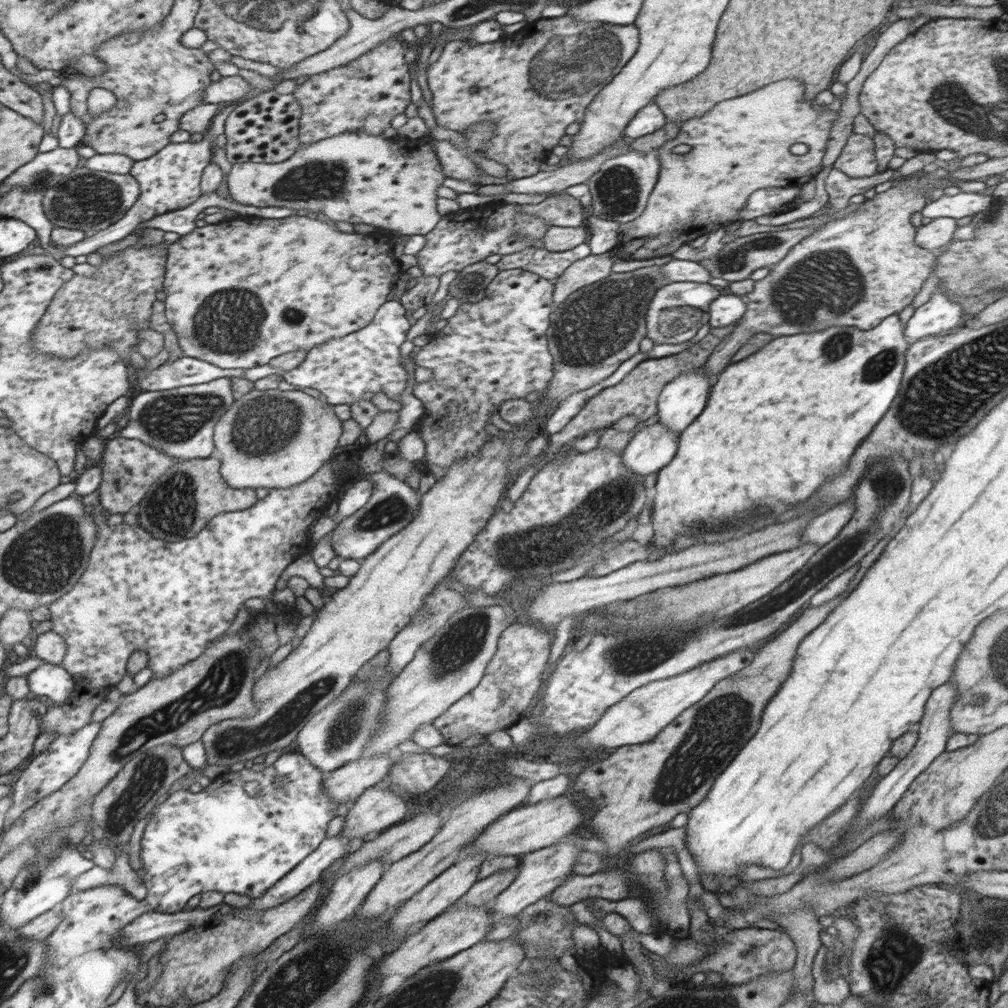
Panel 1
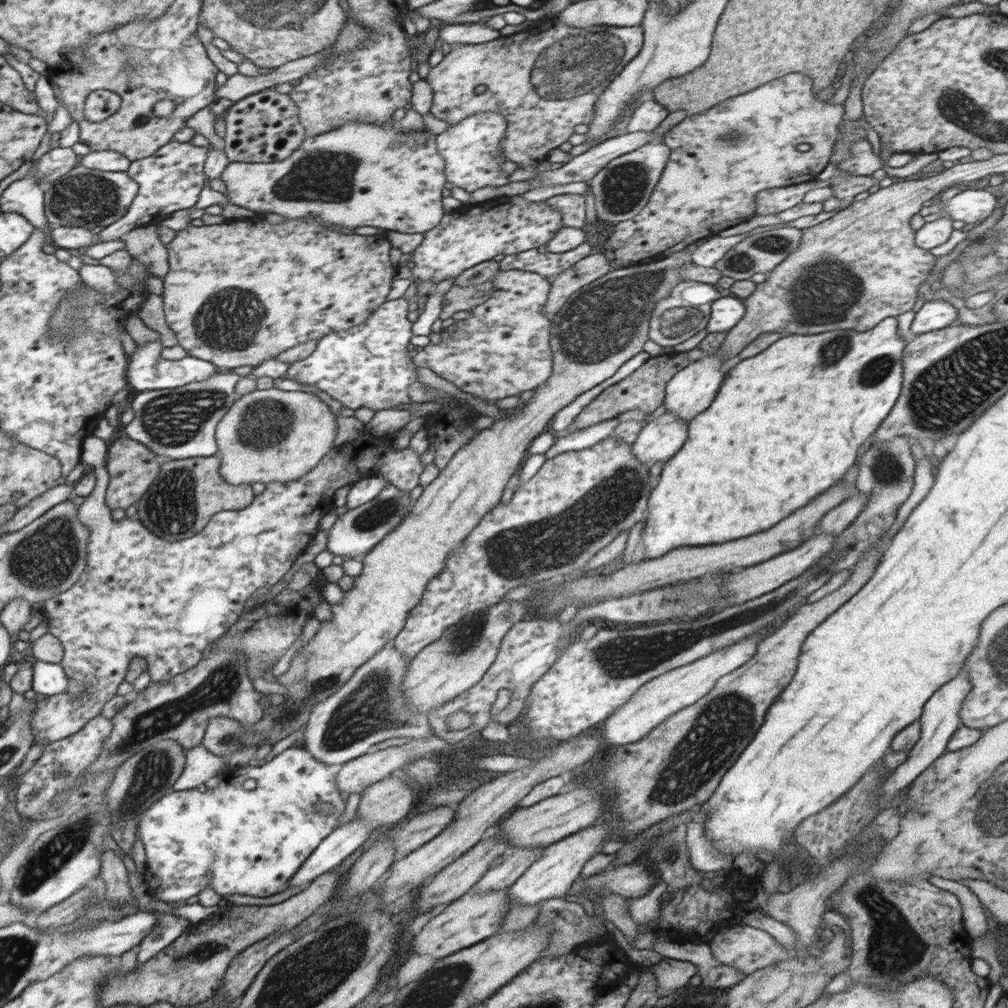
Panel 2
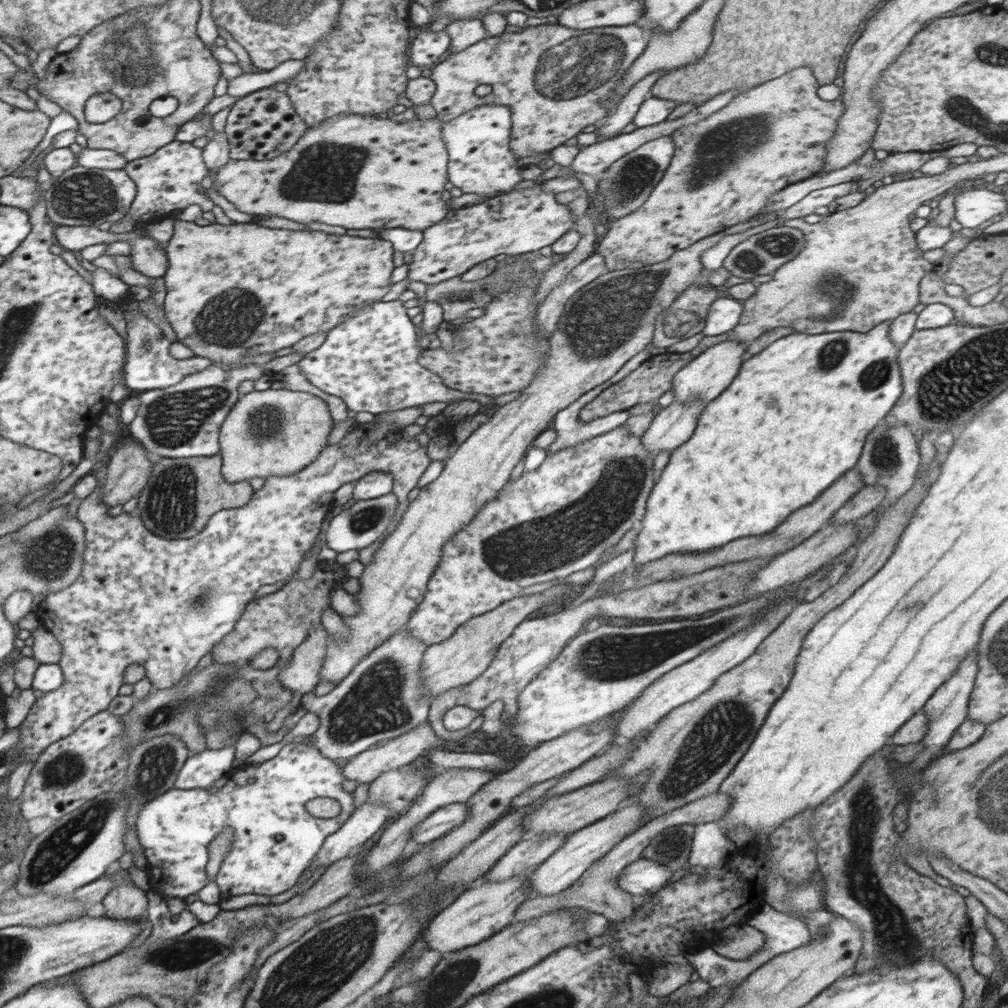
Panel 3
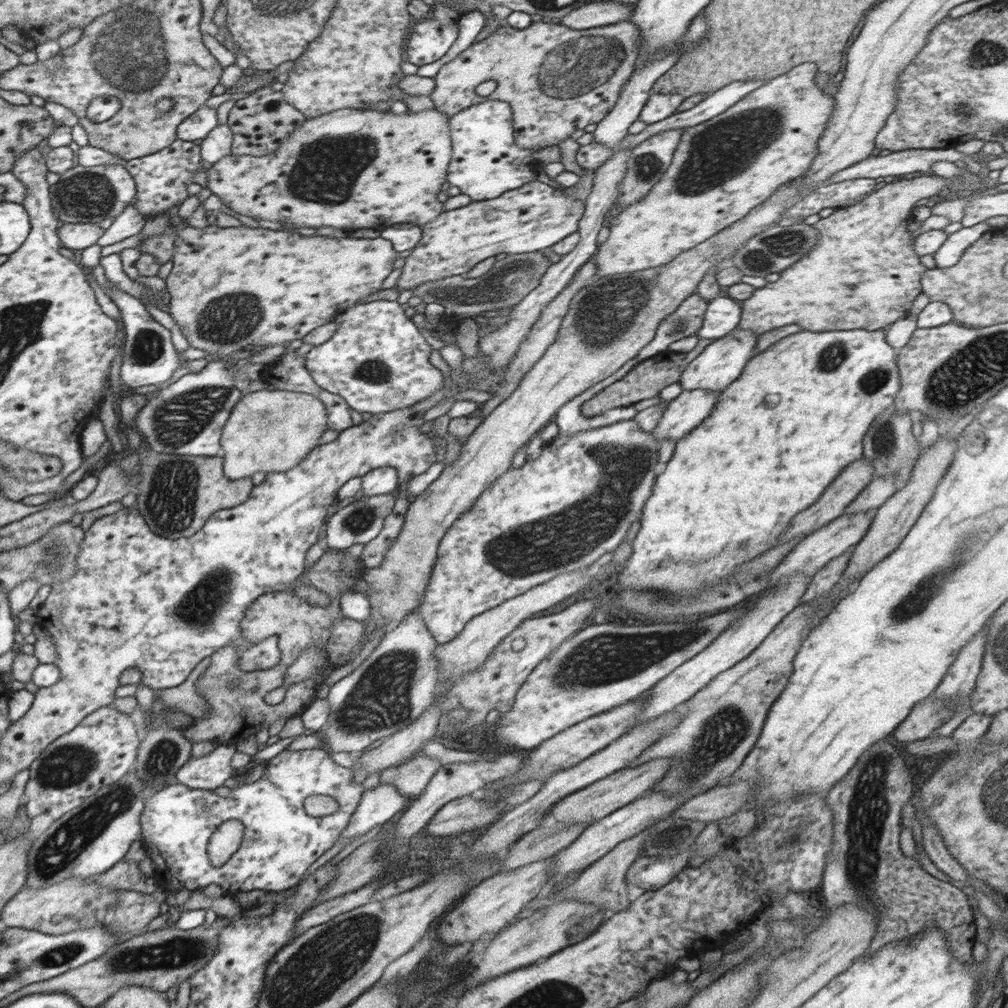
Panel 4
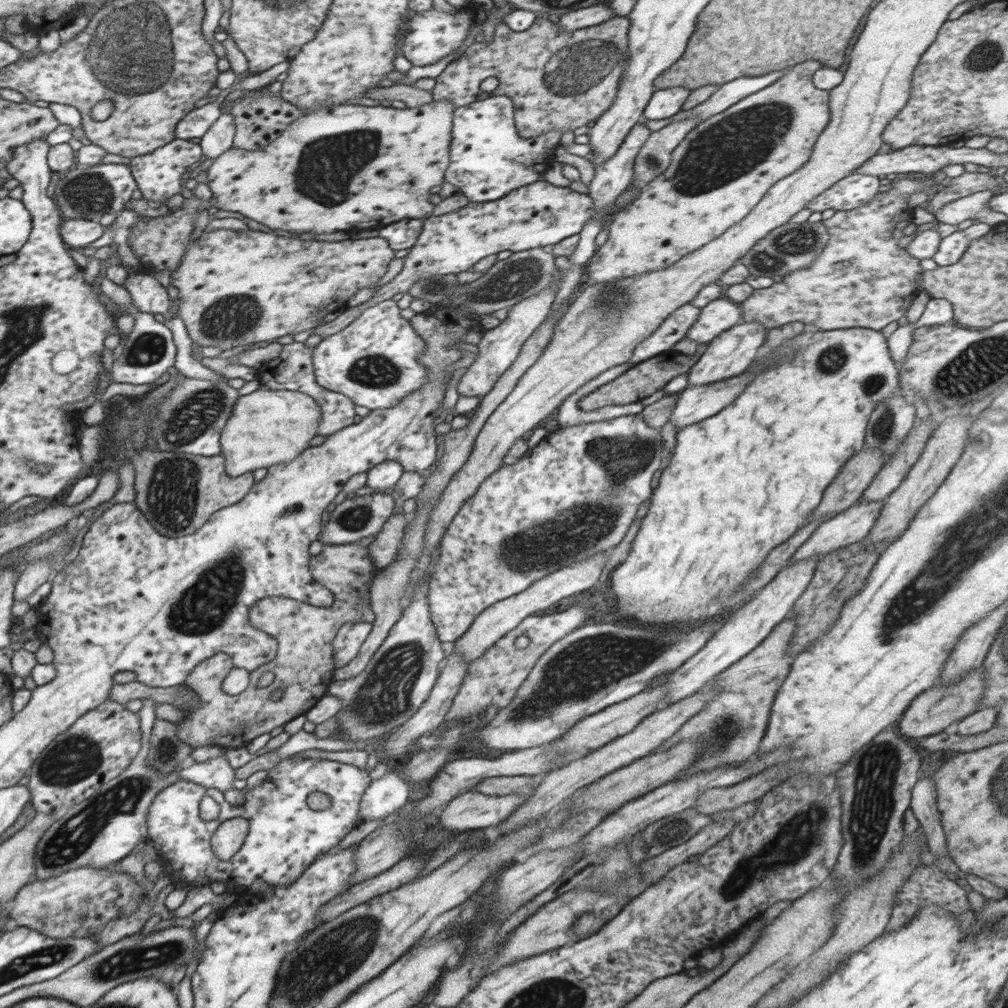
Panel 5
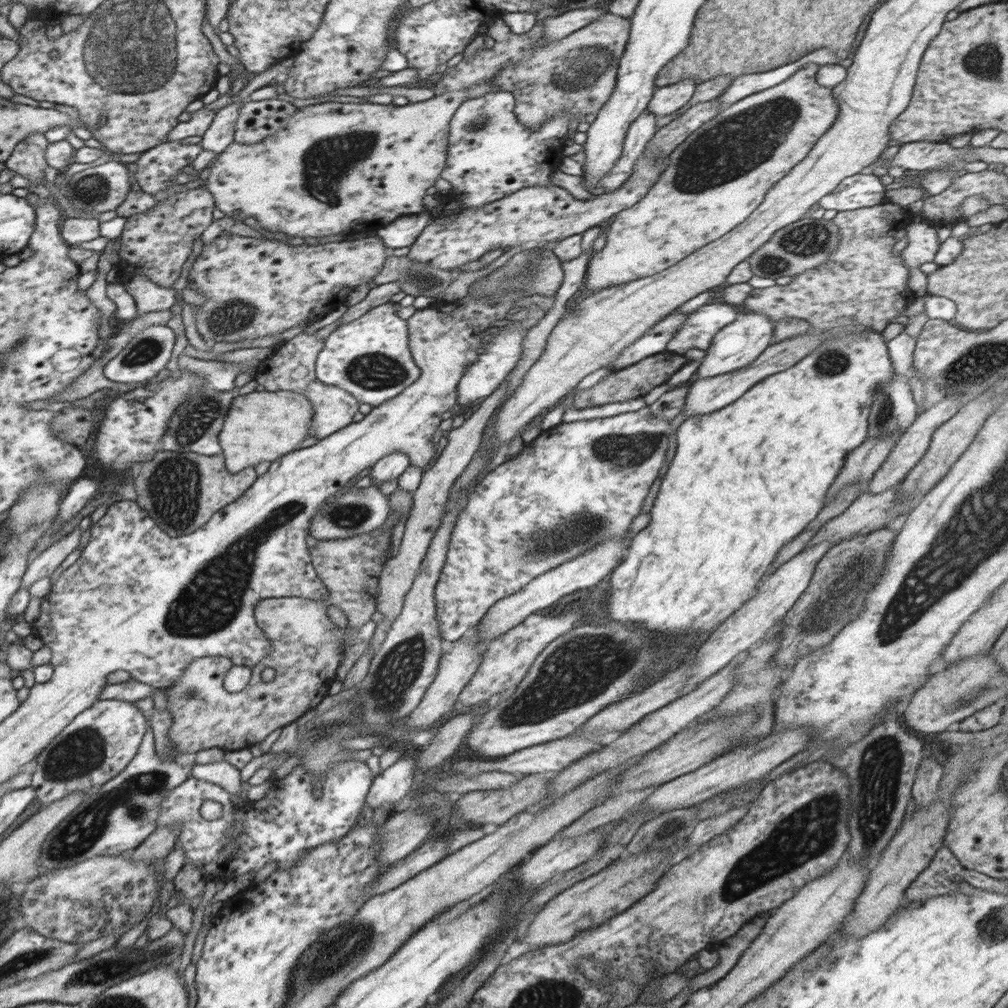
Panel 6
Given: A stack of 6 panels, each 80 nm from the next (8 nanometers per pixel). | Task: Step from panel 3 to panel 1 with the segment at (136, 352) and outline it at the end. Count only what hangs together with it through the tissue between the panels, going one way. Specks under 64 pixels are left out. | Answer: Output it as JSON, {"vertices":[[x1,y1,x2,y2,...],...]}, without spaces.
{"vertices":[[180,356,173,363,160,365,144,378,138,376,138,386,146,392,172,390,180,386,204,384,218,378,240,378,243,372,244,368,226,370,204,360]]}

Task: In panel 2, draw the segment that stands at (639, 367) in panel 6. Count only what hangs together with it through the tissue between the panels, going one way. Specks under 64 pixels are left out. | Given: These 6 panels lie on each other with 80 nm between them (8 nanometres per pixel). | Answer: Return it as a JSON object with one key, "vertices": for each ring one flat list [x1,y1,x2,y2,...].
{"vertices":[[727,332,707,333,707,335,698,343,698,346,692,350,650,357,640,368,638,368,638,370,630,373,630,376,605,388,595,400,592,400,592,402,576,416,576,420,572,422,572,426,570,426,568,430,554,434,555,439,564,437,576,430,582,430,592,425,596,425,600,422,616,419,619,415,627,411,638,409,644,411,644,413,652,414,663,403,664,397,666,396,665,388,667,382,677,372,680,372,680,369,686,368,689,364,692,364,701,358,706,358,711,354,715,354,721,347,726,335]]}

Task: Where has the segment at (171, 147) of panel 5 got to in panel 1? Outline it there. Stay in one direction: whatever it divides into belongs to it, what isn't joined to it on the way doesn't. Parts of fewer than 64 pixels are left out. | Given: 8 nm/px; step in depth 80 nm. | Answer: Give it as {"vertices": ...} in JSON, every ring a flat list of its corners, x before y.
{"vertices":[[231,106,218,111,211,122,210,130,203,135,200,142,193,143,189,140,180,144,168,143,162,150,146,160,135,161,130,169,130,174,138,181,140,195,138,201,118,222,111,224,105,230,100,230,90,237,86,237,72,246,59,247,62,256,86,256,91,252,97,252,102,246,118,242,133,234,135,228,141,223,155,216,190,206,202,195,201,180,204,169,211,163,213,157,214,142,219,134,225,132,225,120,230,114]]}

